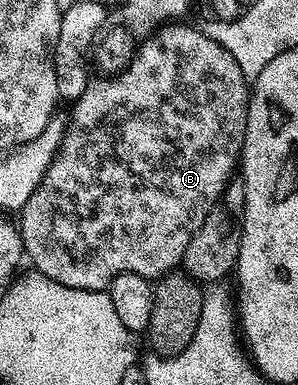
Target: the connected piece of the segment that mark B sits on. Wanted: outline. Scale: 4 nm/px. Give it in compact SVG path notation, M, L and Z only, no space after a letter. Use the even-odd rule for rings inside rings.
M172 21L156 28L135 48L123 71L111 77L100 78L104 79L98 80L97 83L96 80L89 82L79 99L71 104L72 117L67 120L64 140L60 143L52 164L46 169L41 183L34 189L18 215L20 240L24 243L24 255L32 258L31 266L62 285L87 291L103 291L112 284L114 277L126 273L134 273L146 280L156 281L183 264L190 241L196 236L200 226L207 221L208 216L217 210L219 203L216 202L225 198L229 190L228 182L241 166L250 98L250 83L245 79L238 61L234 61L232 54L201 28L199 31L196 27L187 27L184 21Z

